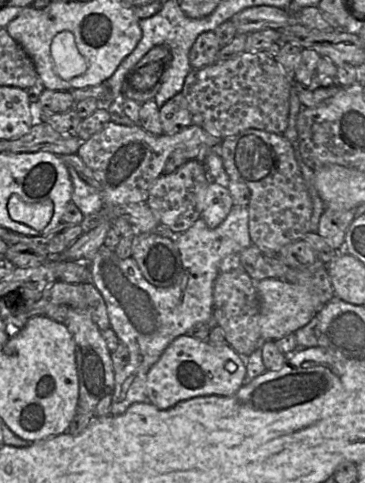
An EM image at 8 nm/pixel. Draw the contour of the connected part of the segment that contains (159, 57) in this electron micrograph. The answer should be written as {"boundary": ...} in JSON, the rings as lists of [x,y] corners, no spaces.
{"boundary":[[[167,46],[151,49],[125,76],[122,96],[139,104],[154,99],[171,61],[172,54]]]}

